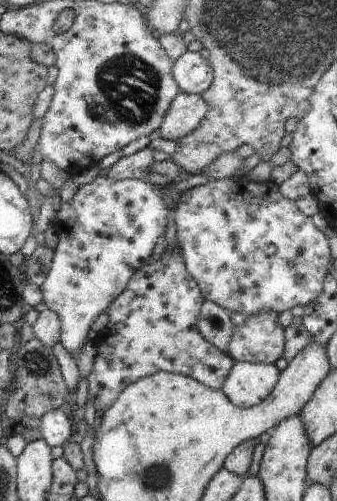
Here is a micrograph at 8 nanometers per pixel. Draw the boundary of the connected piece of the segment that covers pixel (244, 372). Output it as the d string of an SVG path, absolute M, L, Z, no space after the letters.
M235 361L221 391L236 408L247 409L270 396L278 384L280 373L275 364Z

